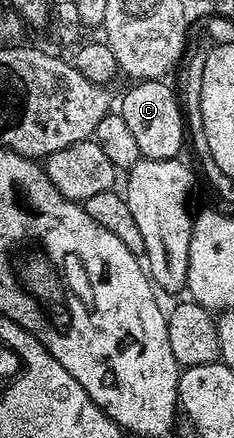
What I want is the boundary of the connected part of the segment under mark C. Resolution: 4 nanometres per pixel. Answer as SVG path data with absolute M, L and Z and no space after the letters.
M142 80L131 85L133 88L129 90L128 93L125 94L124 97L119 97L118 100L118 111L122 118L126 118L126 123L128 129L130 129L134 134L134 139L138 142L138 150L140 151L141 157L146 160L175 160L177 157L181 155L180 151L183 150L184 144L186 148L186 125L184 122L184 109L182 107L181 97L178 95L177 89L176 92L174 89L168 85L168 82L164 80Z

